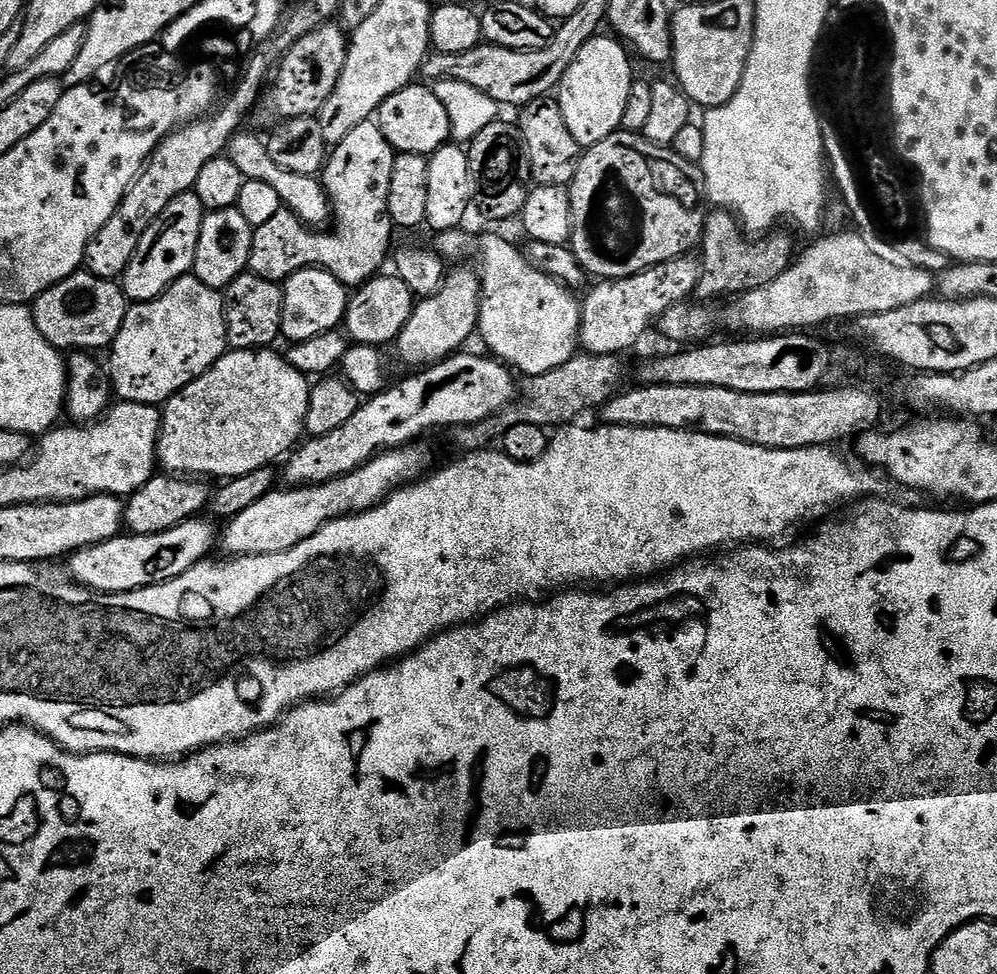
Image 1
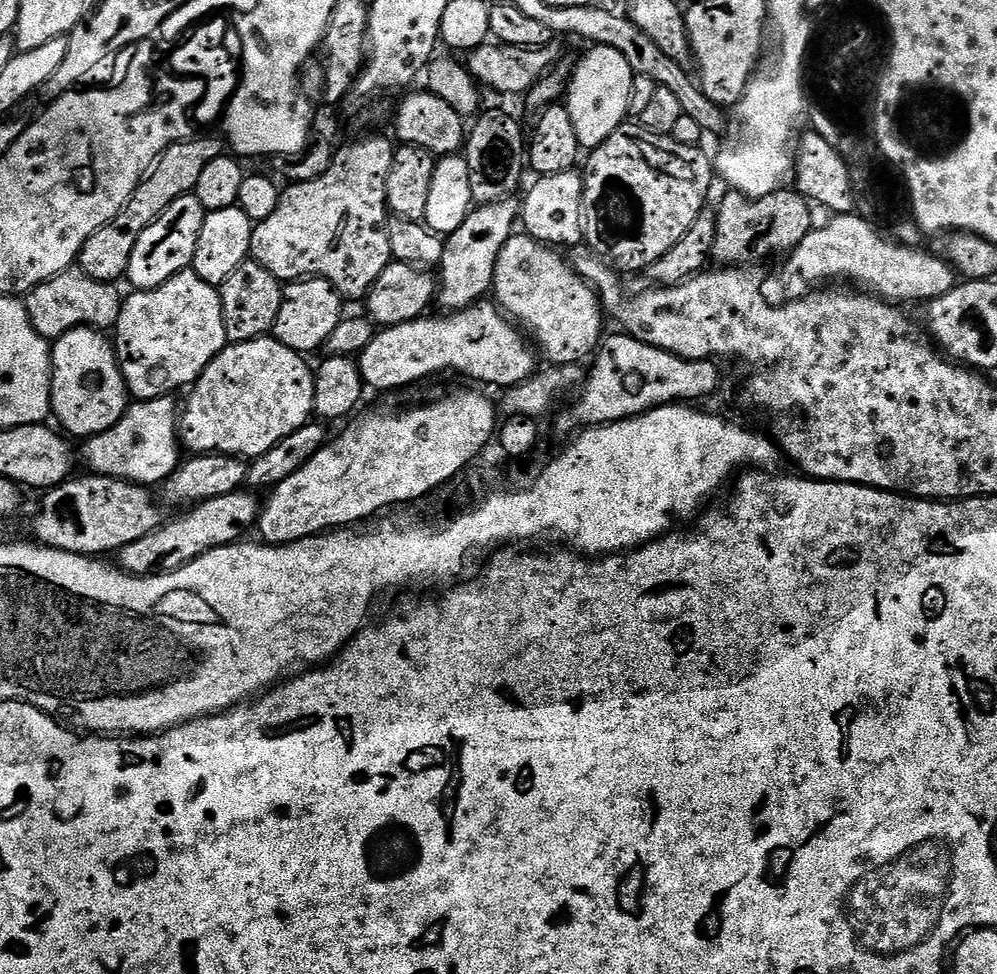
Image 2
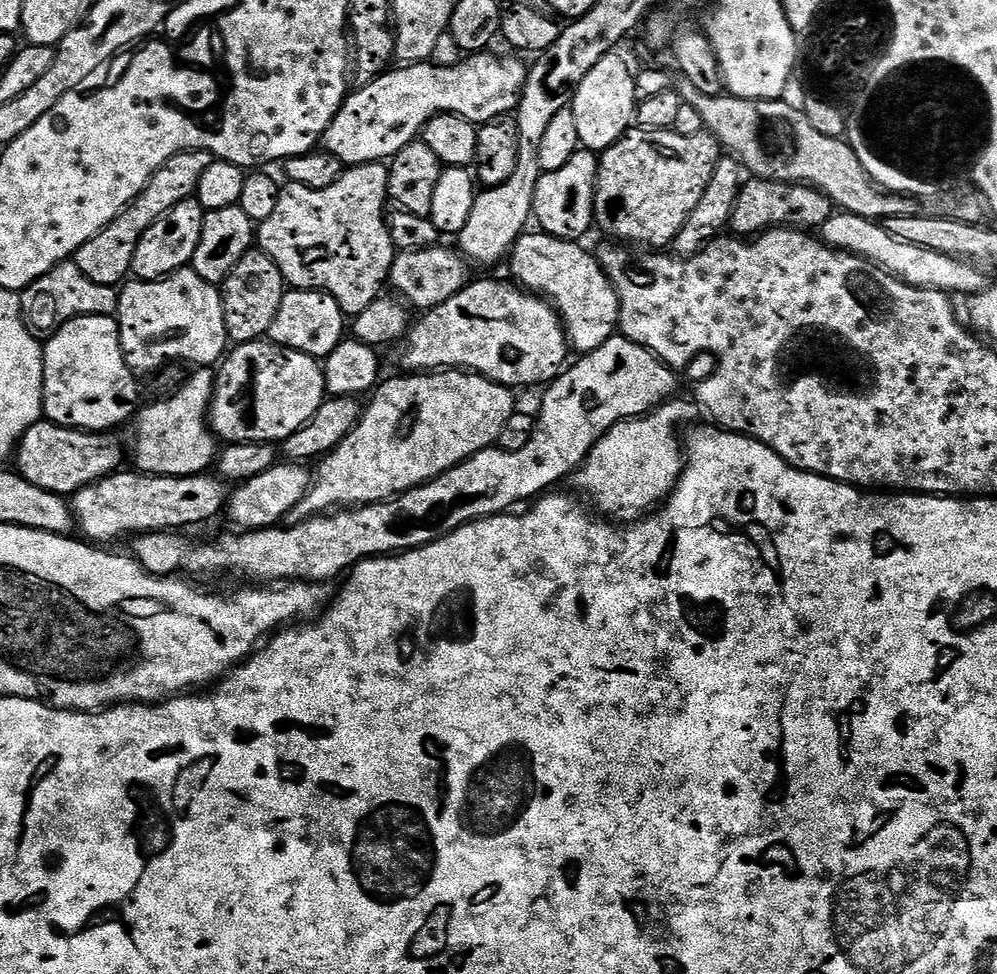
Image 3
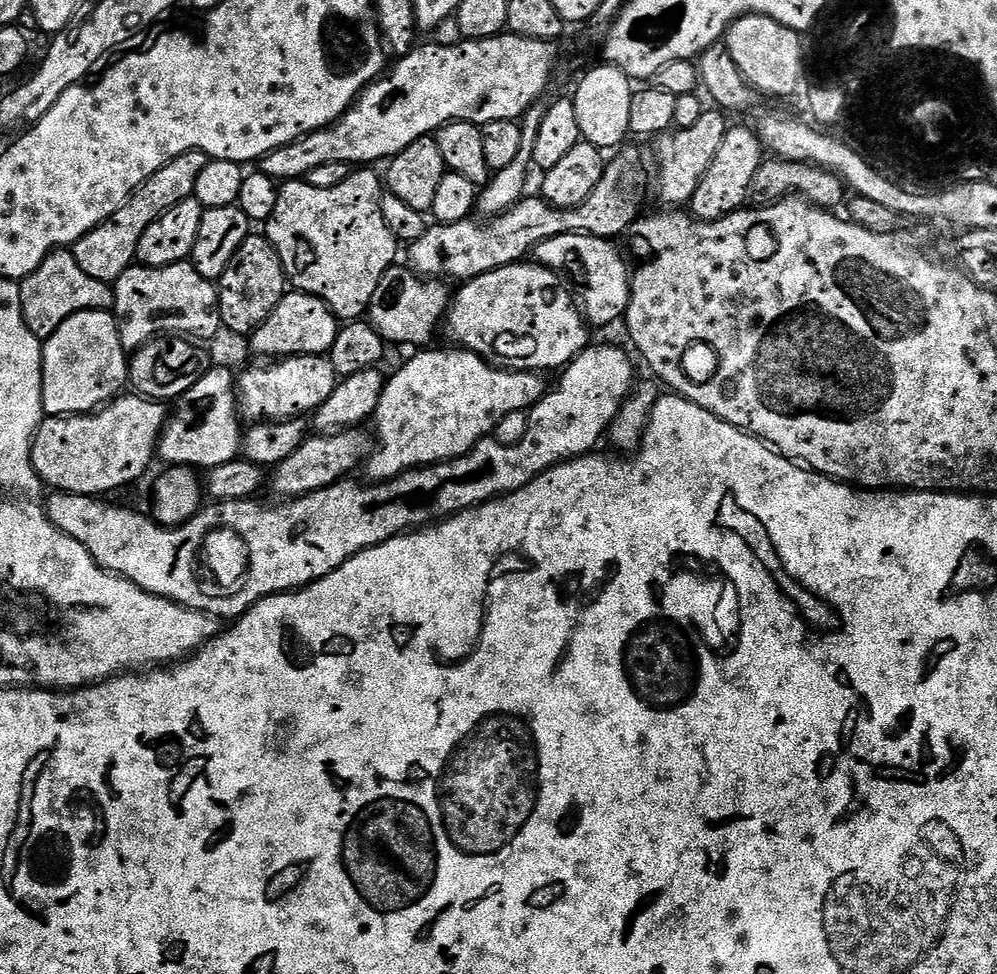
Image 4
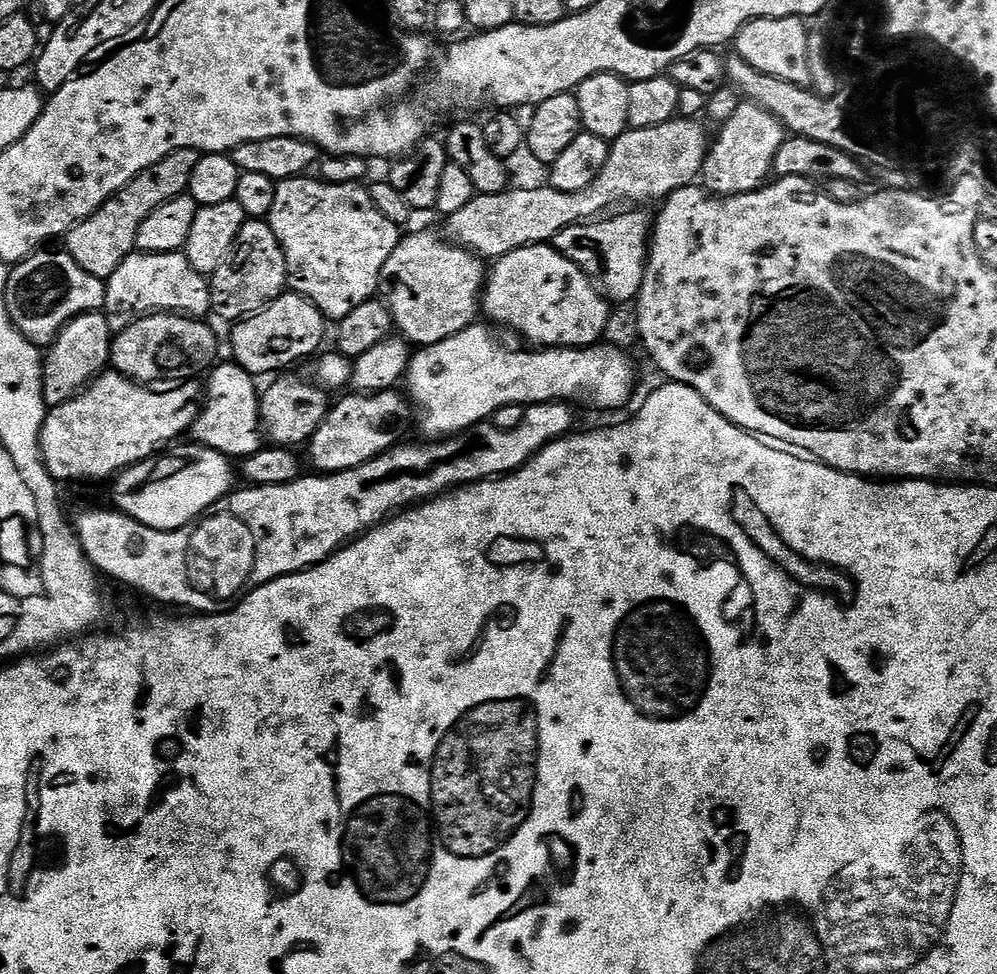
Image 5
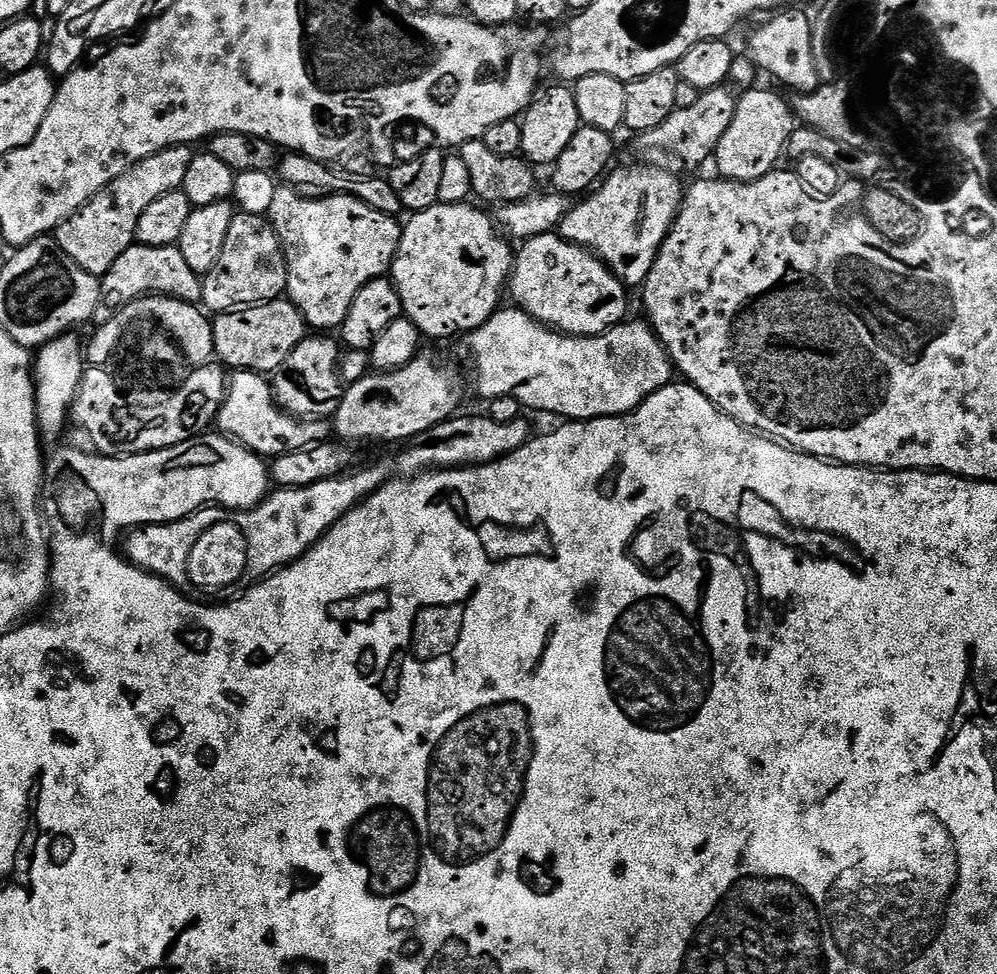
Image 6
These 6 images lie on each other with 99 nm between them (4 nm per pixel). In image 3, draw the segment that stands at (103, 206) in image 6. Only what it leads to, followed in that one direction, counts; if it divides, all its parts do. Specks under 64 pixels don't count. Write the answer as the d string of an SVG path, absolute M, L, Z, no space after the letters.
M202 150L174 154L174 158L167 160L164 167L152 175L148 185L107 226L98 230L98 234L94 234L90 242L82 242L74 257L78 270L82 270L82 274L86 274L90 282L123 285L129 279L134 262L134 250L138 250L138 242L142 242L142 234L146 234L146 230L150 230L150 226L154 226L158 218L174 210L178 202L195 197L198 182L202 182L202 174L206 174L213 159L212 153Z

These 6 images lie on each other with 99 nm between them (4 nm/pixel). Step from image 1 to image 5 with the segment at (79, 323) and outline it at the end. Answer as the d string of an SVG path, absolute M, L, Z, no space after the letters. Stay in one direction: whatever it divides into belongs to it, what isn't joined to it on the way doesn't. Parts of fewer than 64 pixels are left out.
M37 250L8 273L6 306L14 326L31 344L44 350L76 316L99 313L106 298L105 281L86 274L66 250Z

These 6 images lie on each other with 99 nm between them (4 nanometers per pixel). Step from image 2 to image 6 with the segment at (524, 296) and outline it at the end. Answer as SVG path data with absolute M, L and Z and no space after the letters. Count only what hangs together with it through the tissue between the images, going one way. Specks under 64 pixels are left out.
M643 167L609 171L603 183L591 194L585 195L577 208L576 205L569 207L563 222L558 225L559 235L600 257L628 286L643 285L668 237L668 231L680 214L686 195L679 175Z

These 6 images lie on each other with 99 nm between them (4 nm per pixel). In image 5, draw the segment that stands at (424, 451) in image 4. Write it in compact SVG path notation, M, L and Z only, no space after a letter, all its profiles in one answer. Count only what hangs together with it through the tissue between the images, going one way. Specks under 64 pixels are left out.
M483 323L471 324L466 330L442 342L425 344L411 353L406 395L414 409L415 423L420 423L420 432L429 441L459 436L469 428L491 421L492 415L502 410L502 406L531 406L577 400L592 408L620 408L631 398L632 391L636 388L636 368L632 365L631 358L609 342L601 342L590 348L545 348L532 350L536 352L511 352L488 333L489 325Z

